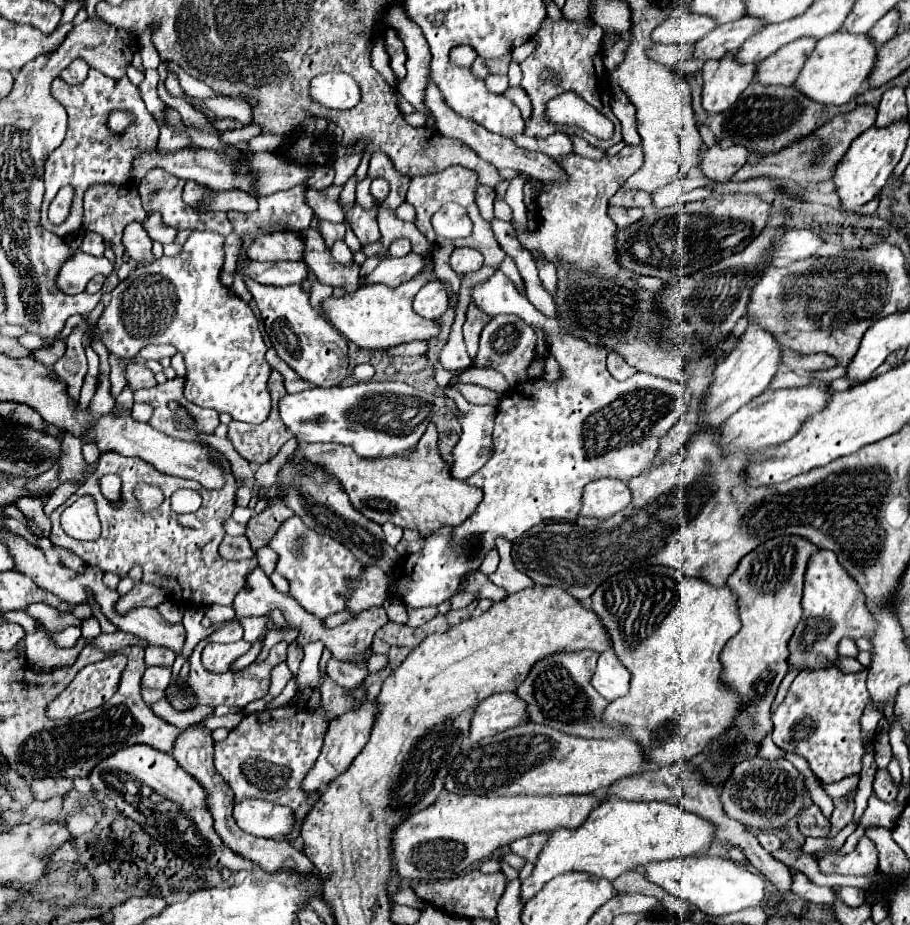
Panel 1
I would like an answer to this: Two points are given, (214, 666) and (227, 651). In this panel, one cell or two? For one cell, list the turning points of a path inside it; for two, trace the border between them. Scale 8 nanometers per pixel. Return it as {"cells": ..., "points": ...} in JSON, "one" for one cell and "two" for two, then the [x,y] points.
{"cells":"one","points":[[226,658]]}

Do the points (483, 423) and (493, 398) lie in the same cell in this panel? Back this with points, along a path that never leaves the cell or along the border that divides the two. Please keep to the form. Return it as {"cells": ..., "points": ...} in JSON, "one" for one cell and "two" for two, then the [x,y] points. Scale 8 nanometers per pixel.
{"cells":"two","points":[[453,386],[472,404],[481,404],[482,406],[483,404],[493,404],[497,406]]}

